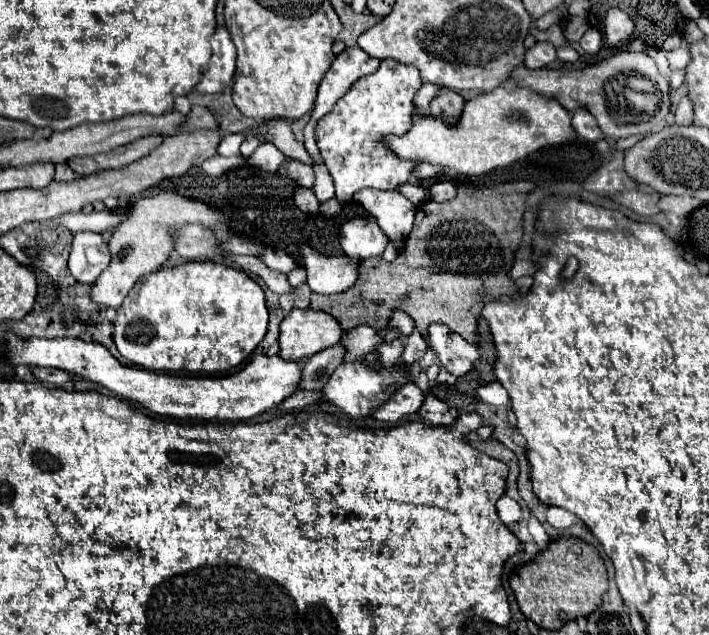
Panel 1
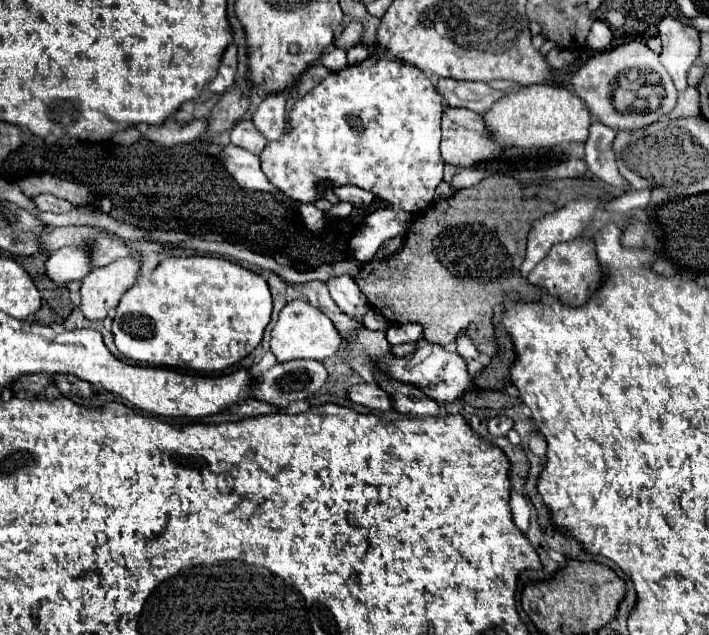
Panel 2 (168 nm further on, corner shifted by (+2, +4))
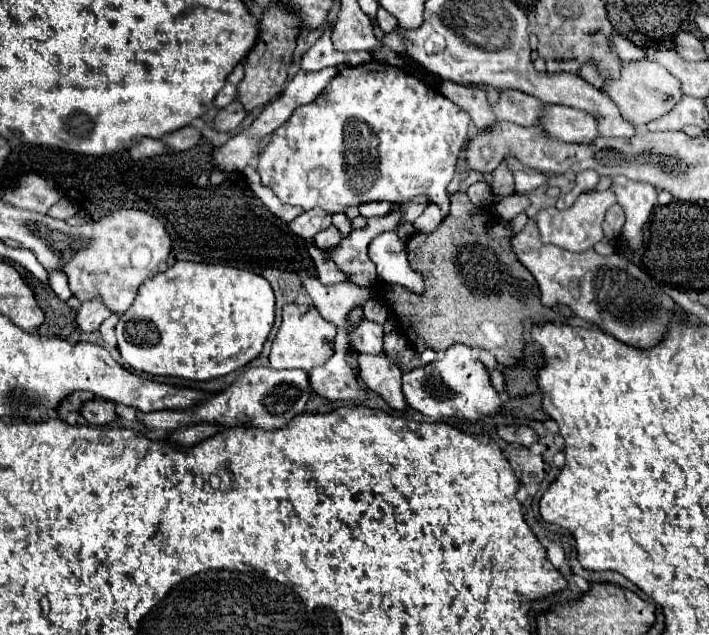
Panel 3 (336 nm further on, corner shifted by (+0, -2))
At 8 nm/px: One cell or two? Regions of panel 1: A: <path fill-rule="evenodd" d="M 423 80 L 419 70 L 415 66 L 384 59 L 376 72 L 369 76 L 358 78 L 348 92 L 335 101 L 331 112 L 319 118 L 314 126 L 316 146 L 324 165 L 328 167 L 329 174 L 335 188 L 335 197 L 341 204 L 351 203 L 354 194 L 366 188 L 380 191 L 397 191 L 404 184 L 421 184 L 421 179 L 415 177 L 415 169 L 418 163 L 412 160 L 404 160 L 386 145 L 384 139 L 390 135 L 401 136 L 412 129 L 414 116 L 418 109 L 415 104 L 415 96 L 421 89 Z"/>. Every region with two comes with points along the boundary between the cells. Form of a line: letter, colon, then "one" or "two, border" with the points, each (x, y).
A: one

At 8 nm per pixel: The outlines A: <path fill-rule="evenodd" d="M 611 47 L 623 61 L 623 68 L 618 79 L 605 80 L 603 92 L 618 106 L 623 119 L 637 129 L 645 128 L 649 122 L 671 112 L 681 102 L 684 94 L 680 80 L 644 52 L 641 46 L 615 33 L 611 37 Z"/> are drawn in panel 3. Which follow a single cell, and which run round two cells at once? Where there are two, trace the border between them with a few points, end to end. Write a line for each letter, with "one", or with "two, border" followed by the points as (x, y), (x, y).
A: two, border (650, 57), (636, 60), (623, 63)

